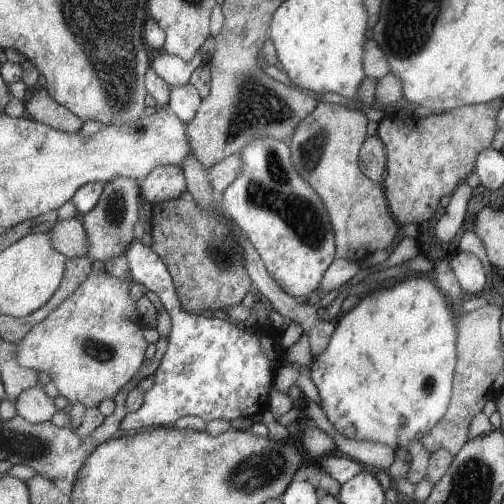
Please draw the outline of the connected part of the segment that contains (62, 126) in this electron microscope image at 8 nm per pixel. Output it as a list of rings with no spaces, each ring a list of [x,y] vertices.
[[[46,87],[44,90],[36,92],[26,102],[26,110],[37,121],[53,126],[56,130],[66,131],[67,133],[80,134],[86,123],[73,110],[59,103]]]

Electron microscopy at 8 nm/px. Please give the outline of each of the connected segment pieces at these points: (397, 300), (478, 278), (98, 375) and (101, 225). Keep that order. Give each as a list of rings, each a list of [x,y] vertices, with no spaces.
[[[411,273],[393,280],[372,290],[367,295],[361,296],[358,305],[348,313],[340,314],[335,320],[336,328],[327,347],[315,357],[312,357],[307,365],[311,370],[311,379],[314,381],[318,389],[322,410],[325,416],[332,422],[336,432],[344,435],[349,439],[357,441],[372,441],[374,443],[382,443],[383,445],[391,446],[394,450],[402,448],[407,450],[407,444],[413,440],[422,438],[426,433],[429,433],[441,420],[449,410],[450,401],[453,394],[453,378],[457,366],[457,342],[456,342],[456,326],[452,322],[452,310],[448,308],[448,302],[443,292],[434,286],[428,277],[421,274]]]
[[[466,251],[456,252],[451,256],[450,266],[463,290],[473,297],[480,296],[488,287],[486,284],[486,272],[482,267],[482,262],[475,254]]]
[[[108,271],[101,276],[92,274],[92,276],[74,293],[72,298],[69,298],[62,306],[59,306],[46,320],[44,320],[44,322],[41,322],[28,332],[26,338],[16,343],[19,346],[19,361],[22,363],[22,366],[33,368],[40,372],[48,372],[50,376],[52,376],[52,381],[56,384],[60,394],[68,398],[70,405],[73,405],[75,402],[81,402],[86,408],[92,408],[93,406],[99,407],[106,398],[114,399],[116,394],[120,393],[125,384],[133,378],[136,372],[138,372],[138,369],[143,365],[142,362],[145,362],[144,354],[146,354],[148,342],[146,342],[144,336],[142,336],[140,318],[136,316],[136,312],[134,312],[134,302],[132,302],[132,298],[128,296],[128,288],[130,288],[128,281],[130,280],[120,278],[120,276],[116,277]]]
[[[118,177],[106,184],[98,206],[84,216],[89,234],[90,257],[108,263],[125,254],[134,240],[133,226],[140,217],[140,195],[141,185],[135,178]]]

